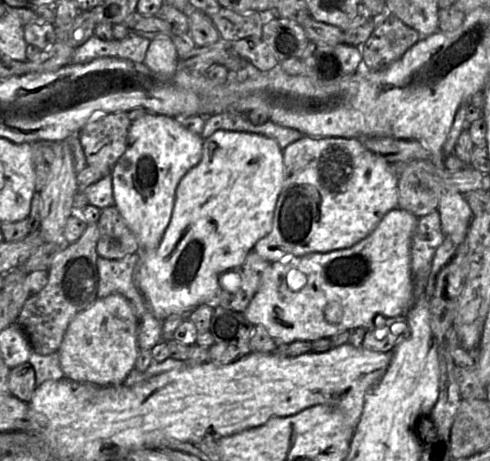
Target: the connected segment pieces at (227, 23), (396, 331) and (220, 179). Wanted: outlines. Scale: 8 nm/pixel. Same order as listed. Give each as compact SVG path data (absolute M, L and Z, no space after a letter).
M223 7L209 17L218 29L221 39L225 42L234 42L247 37L262 38L266 14L269 13L258 11L239 13Z
M398 316L380 325L377 332L366 331L362 346L376 352L392 352L394 347L407 336L408 325L405 316Z
M217 130L203 139L201 160L177 186L171 220L159 246L151 253L140 249L143 255L136 281L155 318L164 321L172 314L189 314L202 304L217 301L221 277L240 266L257 241L271 231L283 177L283 150L274 139L226 130Z

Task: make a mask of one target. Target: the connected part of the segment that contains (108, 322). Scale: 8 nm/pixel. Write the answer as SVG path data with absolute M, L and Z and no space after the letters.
M114 293L97 298L69 324L59 350L60 366L65 377L99 386L123 384L135 368L139 355L139 318L126 297Z

